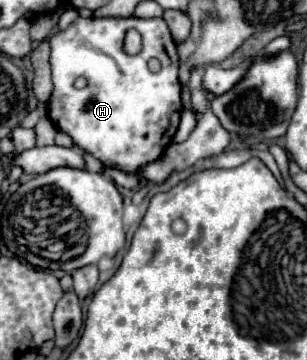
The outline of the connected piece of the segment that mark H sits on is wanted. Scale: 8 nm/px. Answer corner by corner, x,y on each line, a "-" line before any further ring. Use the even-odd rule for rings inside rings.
78,17
66,31
54,33
48,41
52,47
50,65
54,81
54,91
48,101
48,117
52,119
52,123
60,131
68,133
80,149
94,155
108,167
120,167
124,173
138,173
148,163
158,161
176,135
180,123
180,109
176,107
182,107
182,85
178,81
178,53
176,43
168,33
168,25
162,19
-
128,29
136,29
142,35
142,51
134,57
122,51
124,33
-
152,57
156,57
162,63
160,73
150,73
148,61
-
80,75
88,79
86,89
74,87
74,81

